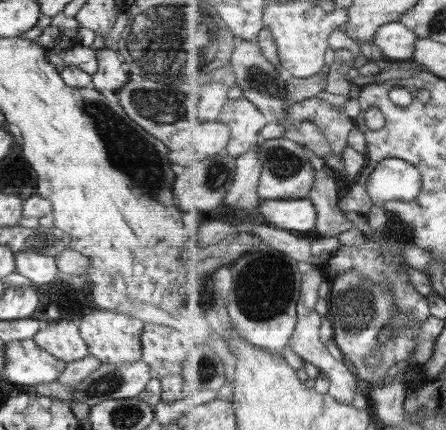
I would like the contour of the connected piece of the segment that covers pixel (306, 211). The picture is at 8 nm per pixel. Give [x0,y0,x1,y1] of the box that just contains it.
[259,198,320,233]

